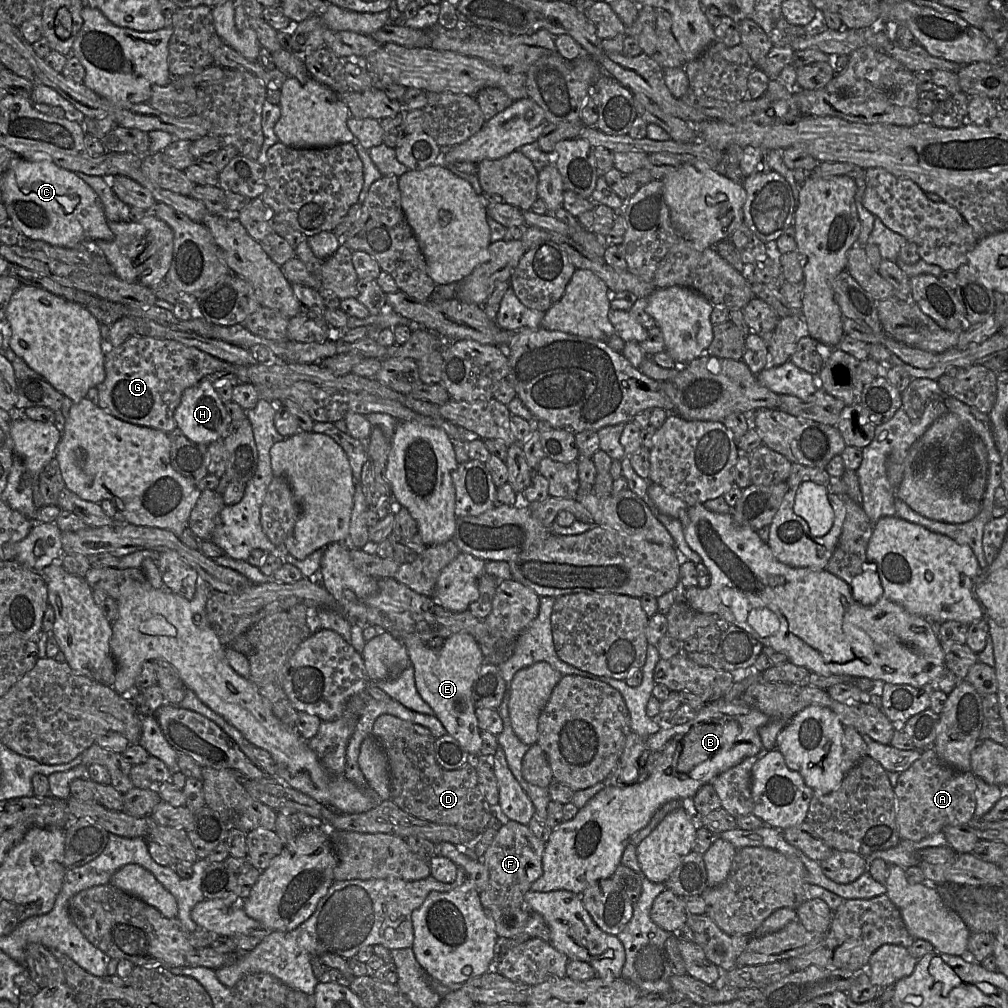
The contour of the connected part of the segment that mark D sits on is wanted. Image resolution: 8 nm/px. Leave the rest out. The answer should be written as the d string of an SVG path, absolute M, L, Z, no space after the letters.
M380 715L373 725L373 736L382 746L389 766L391 800L403 811L424 820L482 833L495 824L492 808L485 801L473 764L456 770L439 766L435 756L436 738L424 726L396 716Z

